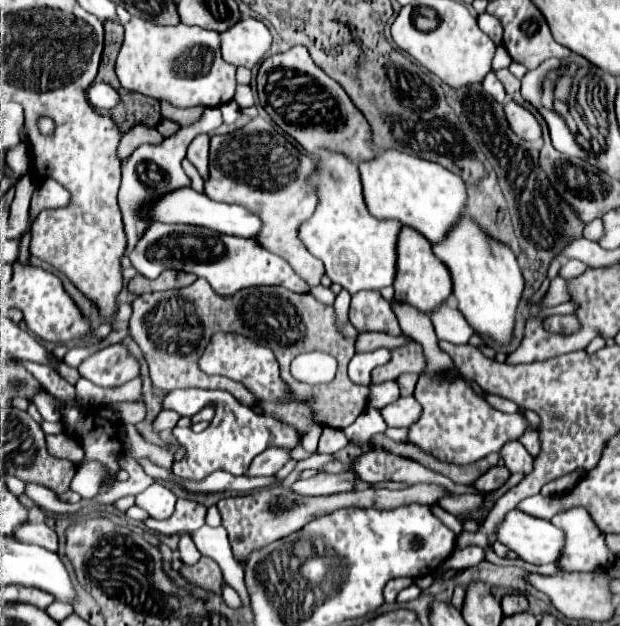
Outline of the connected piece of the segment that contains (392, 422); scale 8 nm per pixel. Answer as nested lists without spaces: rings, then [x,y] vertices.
[[[414,395],[400,397],[398,401],[382,409],[382,417],[388,423],[388,427],[410,427],[412,423],[416,423],[416,419],[420,419],[420,415],[422,407],[420,403],[416,403]]]

